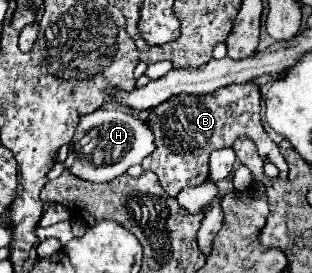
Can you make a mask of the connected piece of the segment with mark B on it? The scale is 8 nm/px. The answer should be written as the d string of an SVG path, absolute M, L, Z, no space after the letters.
M254 82L224 86L214 94L204 96L174 96L152 110L148 124L156 136L158 162L142 162L144 170L152 170L168 196L176 196L186 186L202 184L208 178L208 156L212 150L228 148L240 136L250 136L264 160L280 170L280 178L288 180L288 164L260 122L260 90Z

